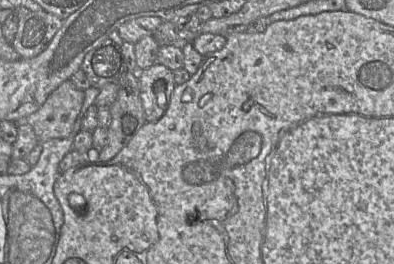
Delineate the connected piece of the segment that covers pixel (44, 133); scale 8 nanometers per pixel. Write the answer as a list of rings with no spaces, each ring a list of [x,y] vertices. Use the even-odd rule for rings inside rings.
[[[66,80],[24,122],[33,128],[40,143],[65,138],[73,130],[84,99],[85,92]]]

